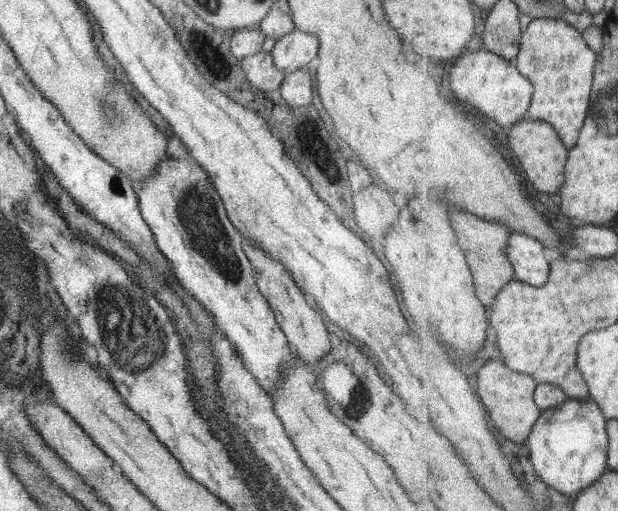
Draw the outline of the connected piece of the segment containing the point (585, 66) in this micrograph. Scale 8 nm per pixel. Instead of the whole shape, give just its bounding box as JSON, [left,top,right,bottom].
[515,18,600,149]

